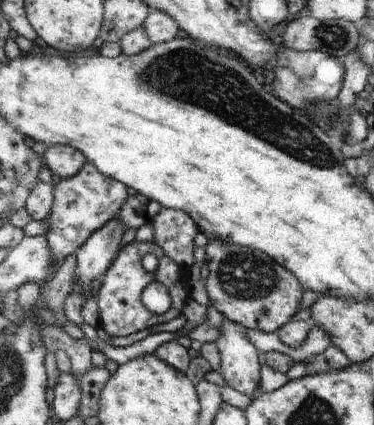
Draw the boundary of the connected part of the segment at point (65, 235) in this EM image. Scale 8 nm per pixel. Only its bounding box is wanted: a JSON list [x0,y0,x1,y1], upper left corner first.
[41,161,129,285]

